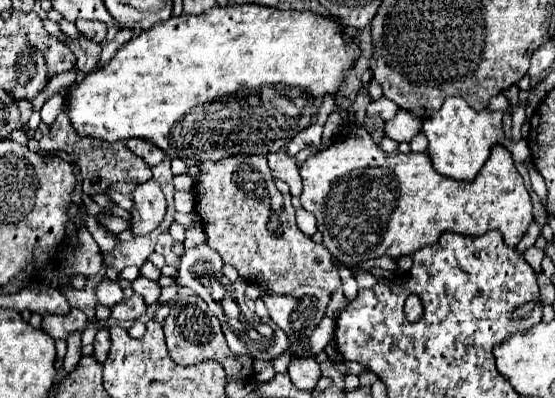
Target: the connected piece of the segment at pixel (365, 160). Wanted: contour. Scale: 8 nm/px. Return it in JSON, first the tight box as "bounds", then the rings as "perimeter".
{"bounds":[300,126,534,266],"perimeter":[[[352,126],[328,148],[310,154],[300,166],[300,172],[304,182],[304,190],[300,196],[302,206],[316,216],[318,230],[324,234],[324,246],[336,260],[346,266],[354,266],[358,262],[372,260],[384,254],[390,258],[410,256],[418,248],[438,242],[440,234],[446,230],[466,236],[480,236],[492,228],[502,232],[506,244],[516,246],[526,234],[528,226],[534,222],[530,194],[526,192],[522,176],[514,166],[510,150],[500,144],[492,148],[488,162],[482,166],[472,182],[458,182],[454,178],[438,174],[426,152],[386,154],[378,148],[364,126]]]}

